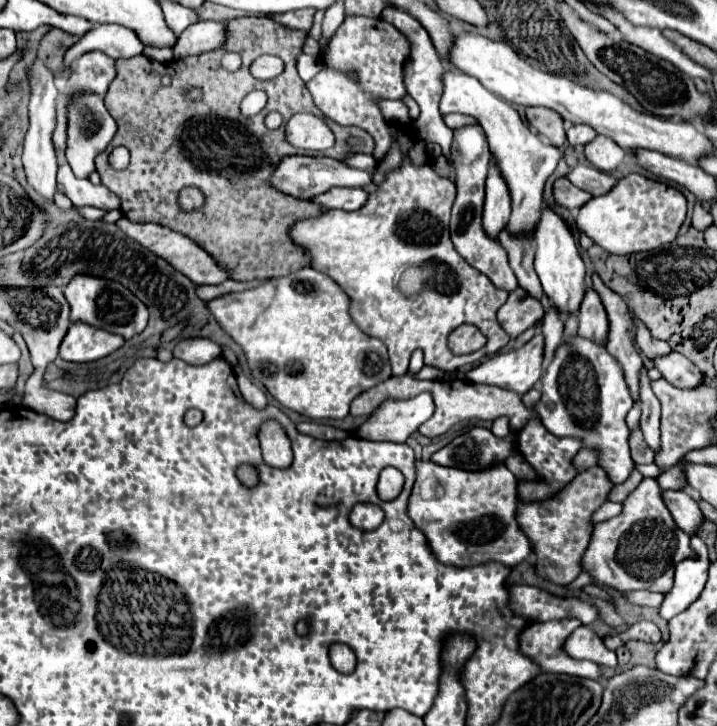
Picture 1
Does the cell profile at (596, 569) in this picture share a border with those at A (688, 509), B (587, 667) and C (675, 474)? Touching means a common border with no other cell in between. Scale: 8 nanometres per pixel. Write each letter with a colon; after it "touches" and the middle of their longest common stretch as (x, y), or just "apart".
A: touches (672, 515)
B: apart
C: touches (659, 484)

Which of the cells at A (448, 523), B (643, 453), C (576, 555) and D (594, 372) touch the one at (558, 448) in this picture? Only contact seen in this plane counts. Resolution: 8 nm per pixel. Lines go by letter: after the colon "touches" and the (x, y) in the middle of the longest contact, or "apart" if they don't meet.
A: touches (515, 490)
B: apart
C: touches (549, 498)
D: touches (559, 436)

